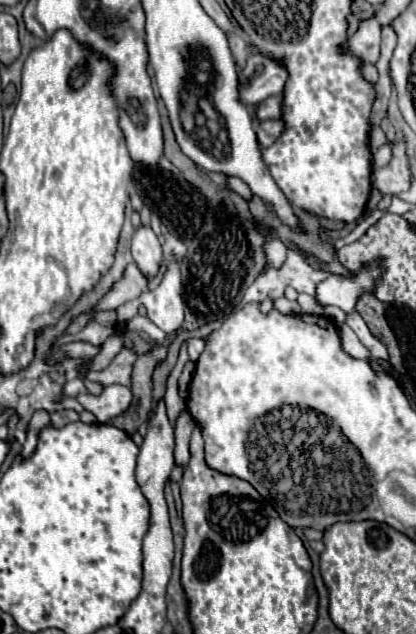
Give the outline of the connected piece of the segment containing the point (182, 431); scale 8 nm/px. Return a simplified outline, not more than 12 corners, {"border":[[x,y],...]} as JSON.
{"border":[[183,411],[175,423],[175,461],[187,465],[193,417]]}

